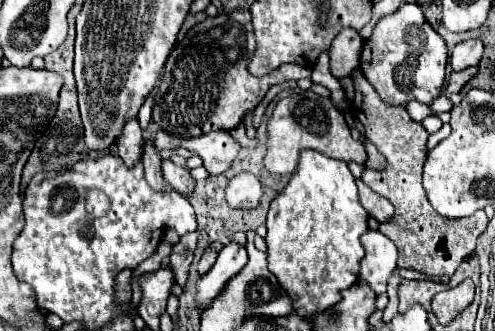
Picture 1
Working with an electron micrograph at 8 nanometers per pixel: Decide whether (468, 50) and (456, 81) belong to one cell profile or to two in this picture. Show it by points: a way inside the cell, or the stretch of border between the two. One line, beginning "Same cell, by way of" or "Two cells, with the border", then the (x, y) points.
Two cells, with the border (453, 71), (462, 71), (463, 69), (468, 69), (472, 66), (479, 67)

